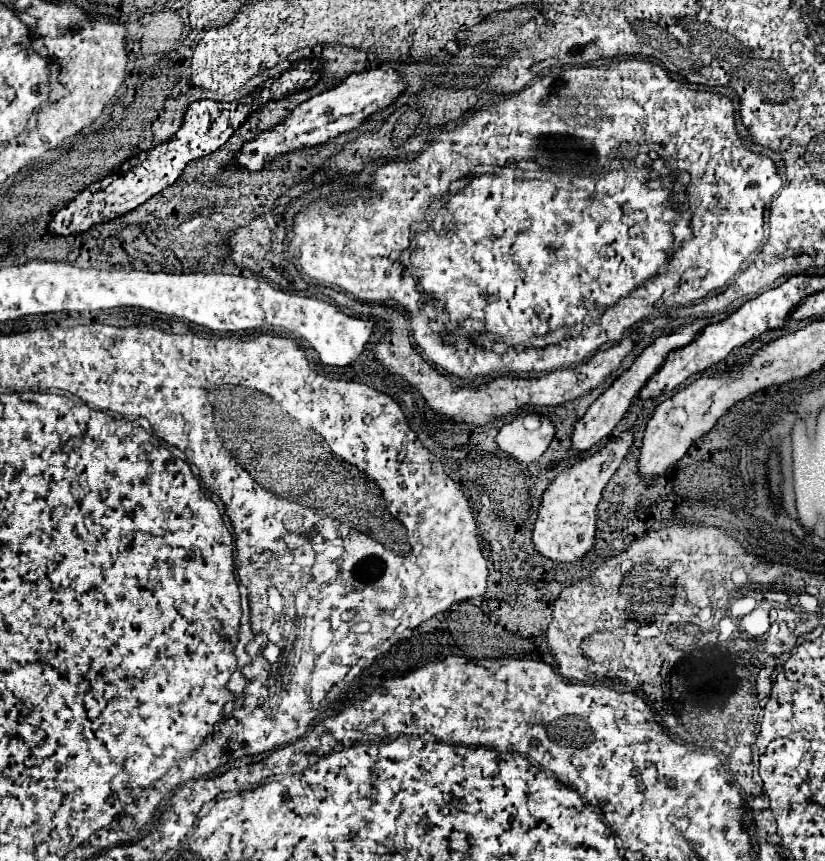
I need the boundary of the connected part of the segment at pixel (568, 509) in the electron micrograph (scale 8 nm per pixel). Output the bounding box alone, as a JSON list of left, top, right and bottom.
[533,428,635,562]

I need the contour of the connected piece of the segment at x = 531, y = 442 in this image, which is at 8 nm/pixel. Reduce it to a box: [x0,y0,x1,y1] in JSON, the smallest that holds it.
[497,410,555,462]

